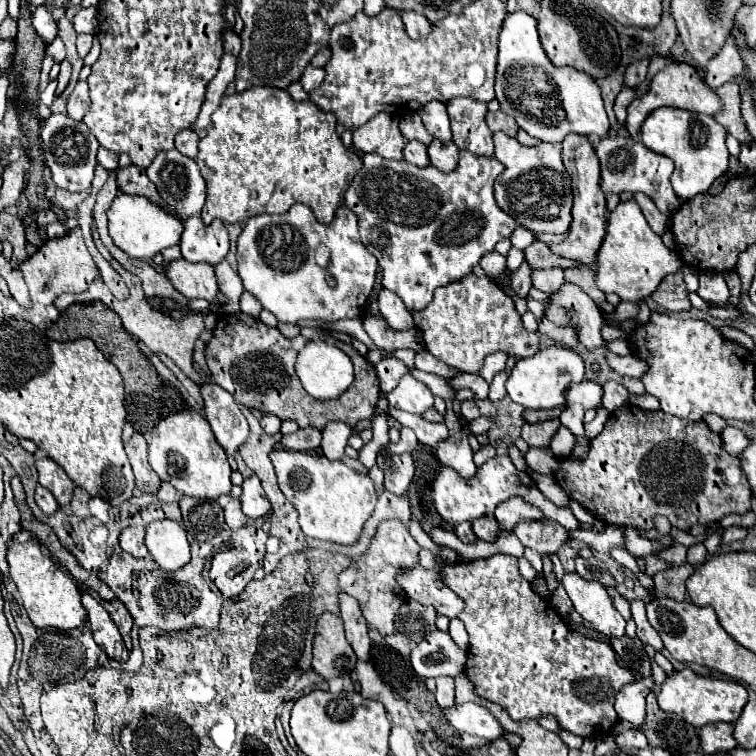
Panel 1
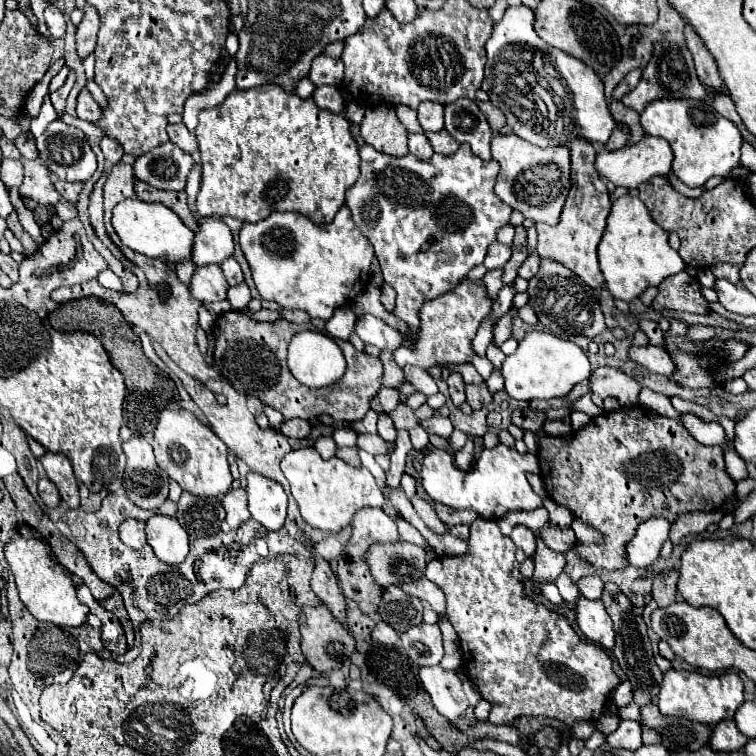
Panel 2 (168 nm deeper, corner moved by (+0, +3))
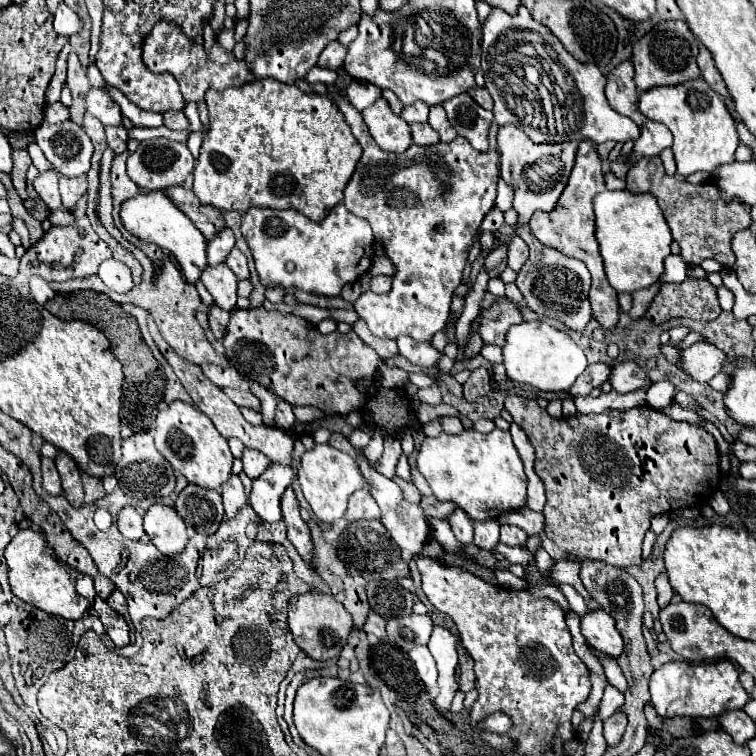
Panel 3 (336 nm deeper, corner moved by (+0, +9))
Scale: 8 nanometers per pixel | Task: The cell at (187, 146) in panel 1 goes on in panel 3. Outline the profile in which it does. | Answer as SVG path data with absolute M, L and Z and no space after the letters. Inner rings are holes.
M165 111L163 113L163 125L165 127L169 127L169 129L181 129L181 131L185 131L187 129L187 117L183 115L183 111Z

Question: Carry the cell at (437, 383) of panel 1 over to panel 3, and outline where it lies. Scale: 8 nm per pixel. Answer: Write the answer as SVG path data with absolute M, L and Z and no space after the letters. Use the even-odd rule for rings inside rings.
M485 345L481 349L481 355L491 361L491 363L501 363L503 361L503 355L501 355L501 347L495 347L495 345Z

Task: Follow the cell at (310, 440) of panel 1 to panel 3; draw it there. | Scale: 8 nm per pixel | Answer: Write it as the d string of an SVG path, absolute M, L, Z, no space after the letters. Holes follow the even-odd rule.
M283 399L277 401L277 413L275 413L275 427L279 429L289 429L295 423L295 415L291 411L291 405Z

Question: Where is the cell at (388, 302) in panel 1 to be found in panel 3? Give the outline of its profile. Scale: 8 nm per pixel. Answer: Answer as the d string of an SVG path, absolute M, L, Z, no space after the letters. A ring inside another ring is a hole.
M387 275L371 277L369 285L371 285L373 293L389 293L389 289L391 289L391 277L387 277Z

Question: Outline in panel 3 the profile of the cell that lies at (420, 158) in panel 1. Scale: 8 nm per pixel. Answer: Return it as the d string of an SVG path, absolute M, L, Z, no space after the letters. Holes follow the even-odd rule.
M413 123L411 133L415 145L435 145L439 141L439 135L435 133L435 129L431 129L429 123Z

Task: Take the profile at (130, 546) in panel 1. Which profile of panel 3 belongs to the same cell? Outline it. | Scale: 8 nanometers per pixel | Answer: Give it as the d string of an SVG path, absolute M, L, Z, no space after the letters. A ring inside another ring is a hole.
M127 505L127 507L123 507L123 509L119 511L119 515L117 515L117 525L119 525L119 531L123 533L125 539L137 541L137 539L141 539L141 537L145 535L145 531L143 531L143 517L141 517L141 513L139 513L135 507L131 507L131 505Z

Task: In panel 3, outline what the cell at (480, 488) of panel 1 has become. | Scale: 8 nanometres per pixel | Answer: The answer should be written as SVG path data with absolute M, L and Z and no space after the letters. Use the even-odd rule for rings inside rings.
M495 427L491 433L483 435L465 429L459 435L439 433L437 437L425 437L417 455L417 469L437 499L455 503L473 521L493 519L507 511L525 507L527 475L509 431Z

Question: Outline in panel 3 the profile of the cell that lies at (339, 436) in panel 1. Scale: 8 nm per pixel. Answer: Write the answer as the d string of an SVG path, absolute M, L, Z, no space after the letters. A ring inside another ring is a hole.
M301 435L299 439L295 439L295 449L293 449L293 457L291 457L289 465L273 463L271 469L267 469L267 473L263 473L263 477L253 481L253 491L249 495L249 505L253 507L253 511L263 521L275 523L275 521L281 519L279 497L283 495L283 489L287 485L291 485L291 481L295 477L295 471L297 471L297 461L313 445L315 443L309 435Z

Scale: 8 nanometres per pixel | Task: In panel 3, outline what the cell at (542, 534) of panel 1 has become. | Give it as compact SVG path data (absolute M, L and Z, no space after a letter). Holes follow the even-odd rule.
M503 525L501 527L501 543L503 545L525 545L527 533L515 525Z

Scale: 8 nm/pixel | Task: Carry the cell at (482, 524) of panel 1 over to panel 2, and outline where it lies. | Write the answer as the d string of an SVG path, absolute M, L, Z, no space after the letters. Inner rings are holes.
M435 503L435 511L437 511L439 519L441 519L447 527L453 527L453 525L457 525L457 523L471 525L473 519L479 517L479 515L475 515L475 511L453 511L453 509L449 509L447 505L441 505L441 503Z

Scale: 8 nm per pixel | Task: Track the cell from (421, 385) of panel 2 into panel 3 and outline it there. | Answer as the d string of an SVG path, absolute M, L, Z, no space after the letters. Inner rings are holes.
M407 335L399 337L397 345L399 345L399 353L415 365L431 367L431 365L437 365L439 359L443 357L443 353L437 351L431 343L419 343L419 341L415 341L413 337L407 337Z

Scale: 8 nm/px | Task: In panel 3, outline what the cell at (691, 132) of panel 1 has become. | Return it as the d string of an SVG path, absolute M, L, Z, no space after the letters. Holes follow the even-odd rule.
M701 77L671 87L651 87L639 95L639 111L653 121L661 121L673 133L673 153L677 173L687 177L697 171L713 173L719 165L735 159L739 145L737 125L731 117L723 97L719 97Z

